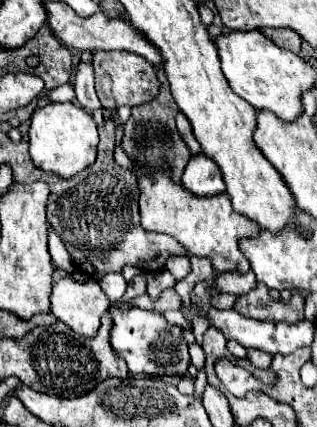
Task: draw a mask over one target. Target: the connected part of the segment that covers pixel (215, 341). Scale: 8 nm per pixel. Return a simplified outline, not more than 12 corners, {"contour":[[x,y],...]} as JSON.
{"contour":[[210,327],[204,335],[208,383],[220,389],[214,373],[216,357],[228,357],[244,368],[247,359],[236,359],[226,349],[226,339]]}

